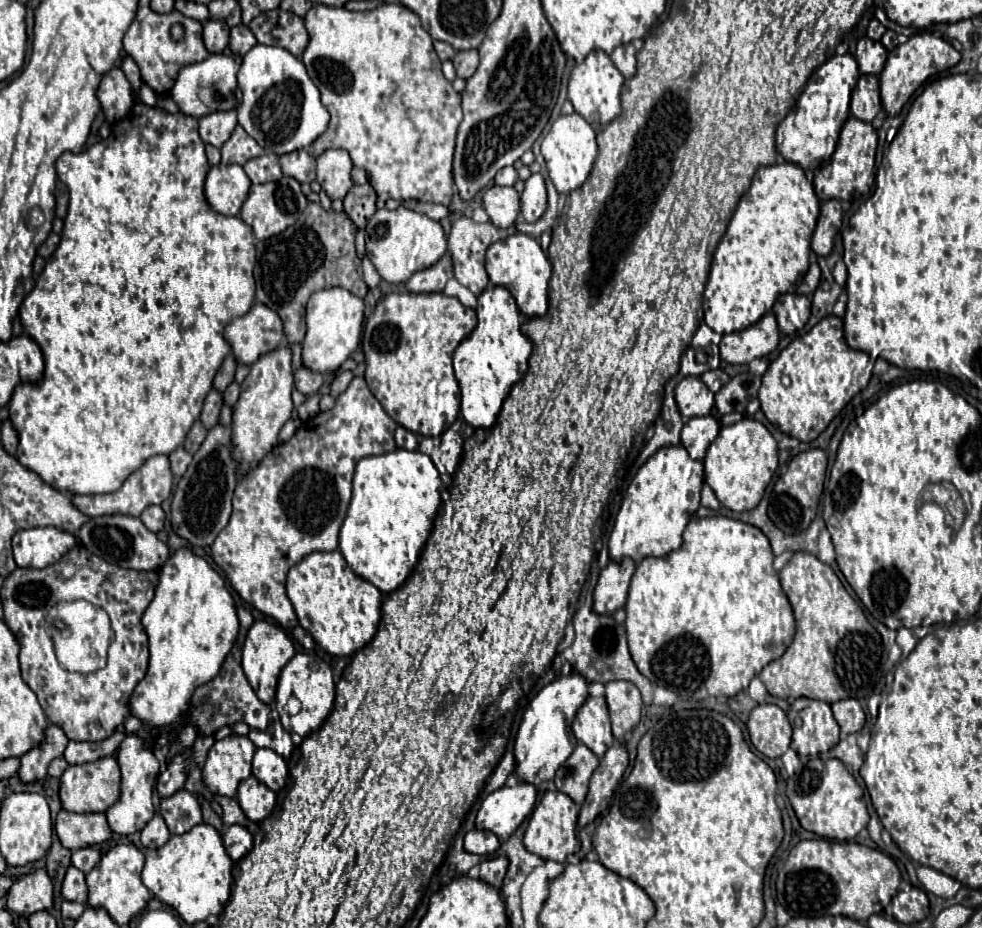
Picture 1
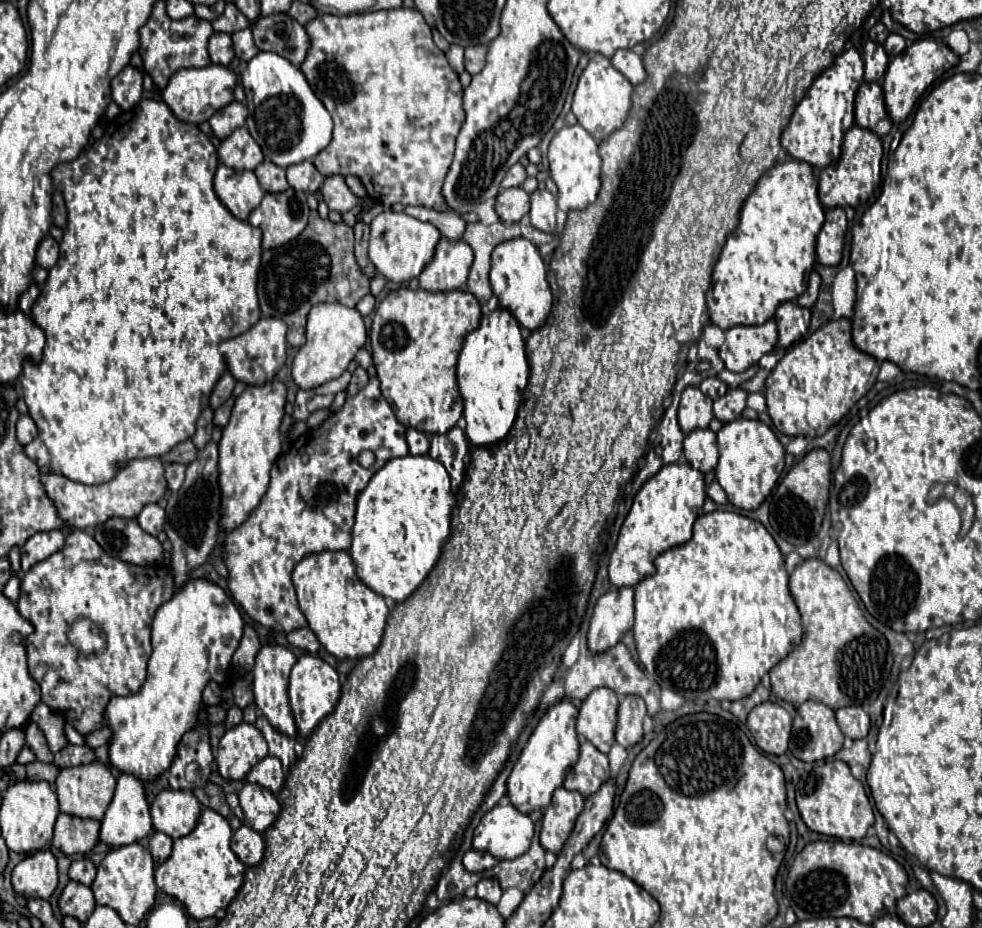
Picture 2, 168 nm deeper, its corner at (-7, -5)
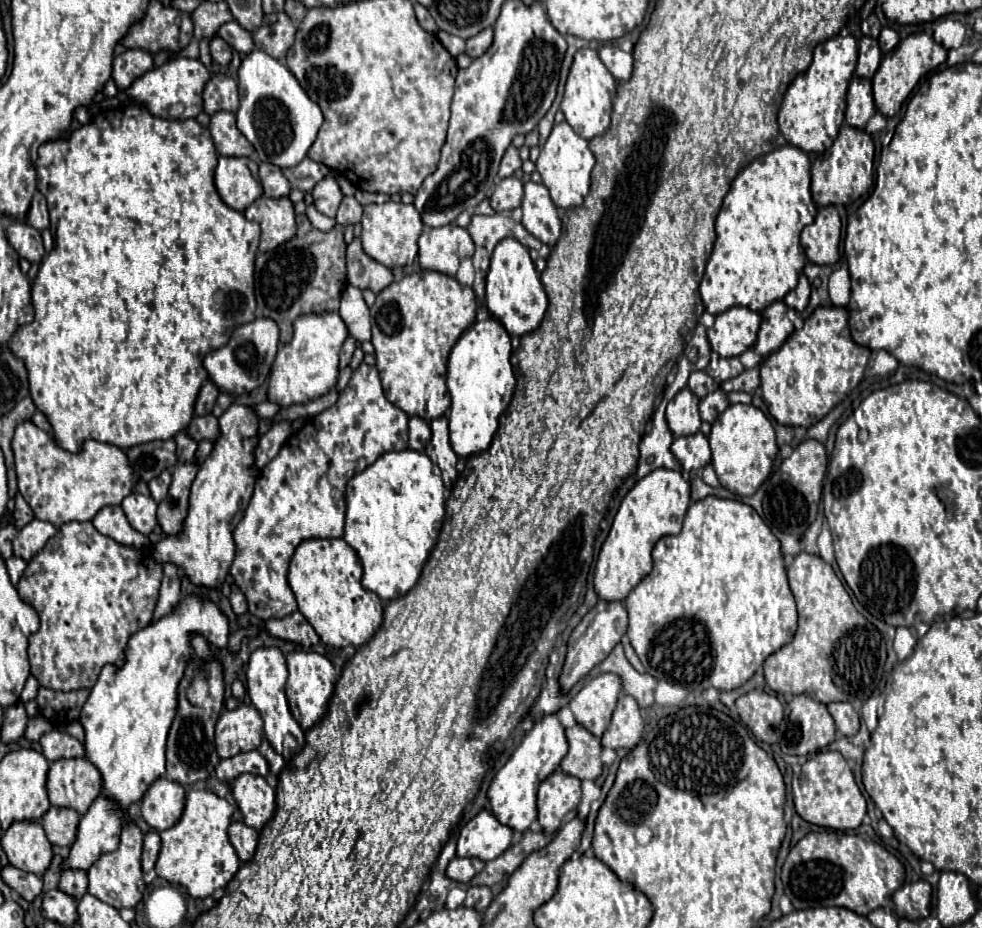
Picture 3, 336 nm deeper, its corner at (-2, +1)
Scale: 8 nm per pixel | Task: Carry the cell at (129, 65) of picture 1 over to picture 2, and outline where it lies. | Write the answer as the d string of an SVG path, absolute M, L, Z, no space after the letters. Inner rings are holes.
M142 99L132 111L120 113L108 127L110 129L106 129L104 137L94 141L92 147L84 149L78 159L60 163L50 173L54 187L60 189L66 201L68 221L60 243L62 257L48 271L48 279L40 291L40 297L32 305L32 319L44 329L46 335L42 359L40 363L26 361L22 365L20 377L24 401L40 431L32 443L24 445L24 453L40 467L50 467L68 479L86 485L98 485L112 479L116 473L114 463L118 461L124 463L126 459L162 457L174 445L190 439L196 431L196 419L200 417L202 409L208 407L212 387L226 371L218 343L222 337L236 337L248 331L248 327L260 319L256 279L261 267L262 231L246 221L236 219L216 197L212 181L218 167L218 153L210 139L196 125L180 123L162 101L154 99Z

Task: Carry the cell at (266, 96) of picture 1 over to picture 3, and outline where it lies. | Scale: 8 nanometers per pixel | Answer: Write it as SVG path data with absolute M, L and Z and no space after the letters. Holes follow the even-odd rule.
M253 49L243 59L237 75L241 99L237 125L247 141L255 147L257 159L279 167L291 167L303 161L319 133L319 127L323 125L319 105L307 97L295 75L265 51Z

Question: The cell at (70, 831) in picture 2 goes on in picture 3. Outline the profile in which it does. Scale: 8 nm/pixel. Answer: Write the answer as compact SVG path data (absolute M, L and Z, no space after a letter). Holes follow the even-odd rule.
M51 807L43 819L41 825L45 829L47 839L53 845L73 845L77 839L77 827L79 827L81 815L75 813L73 809L61 809L61 807Z

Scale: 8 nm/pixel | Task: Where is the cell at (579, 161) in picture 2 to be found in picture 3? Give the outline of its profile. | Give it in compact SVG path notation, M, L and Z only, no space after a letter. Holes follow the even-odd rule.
M567 121L555 125L537 159L537 171L543 179L543 185L549 189L553 203L559 209L577 207L583 203L583 197L587 195L589 185L591 185L593 167L595 167L595 157L589 149L589 141L577 135Z

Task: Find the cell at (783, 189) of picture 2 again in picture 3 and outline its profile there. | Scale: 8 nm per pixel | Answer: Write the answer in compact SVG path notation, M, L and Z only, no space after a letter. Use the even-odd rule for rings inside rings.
M785 145L755 159L739 173L739 177L735 177L731 191L723 201L723 209L715 221L717 239L713 253L707 261L707 271L699 286L699 293L707 313L719 315L737 305L761 313L767 305L771 305L773 301L783 301L783 297L791 289L795 289L807 259L799 243L799 235L803 227L811 225L817 213L817 207L811 199L809 183L811 183L809 157L805 151L793 145Z

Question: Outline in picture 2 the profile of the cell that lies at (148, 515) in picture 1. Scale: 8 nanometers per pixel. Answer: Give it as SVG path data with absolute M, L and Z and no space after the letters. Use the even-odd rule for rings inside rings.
M150 503L150 505L144 505L144 509L140 511L138 515L138 525L150 533L150 535L158 535L162 531L162 525L164 525L164 509L156 503Z

